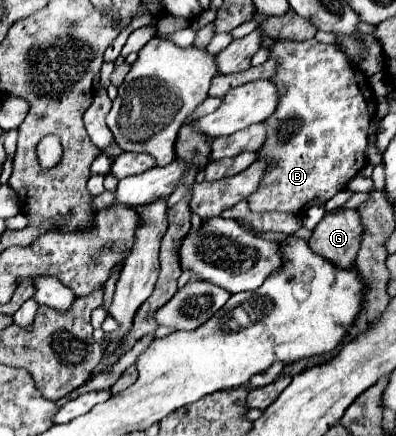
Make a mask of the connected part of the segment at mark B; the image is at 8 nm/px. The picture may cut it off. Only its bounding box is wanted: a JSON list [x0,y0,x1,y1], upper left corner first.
[247,39,377,213]

